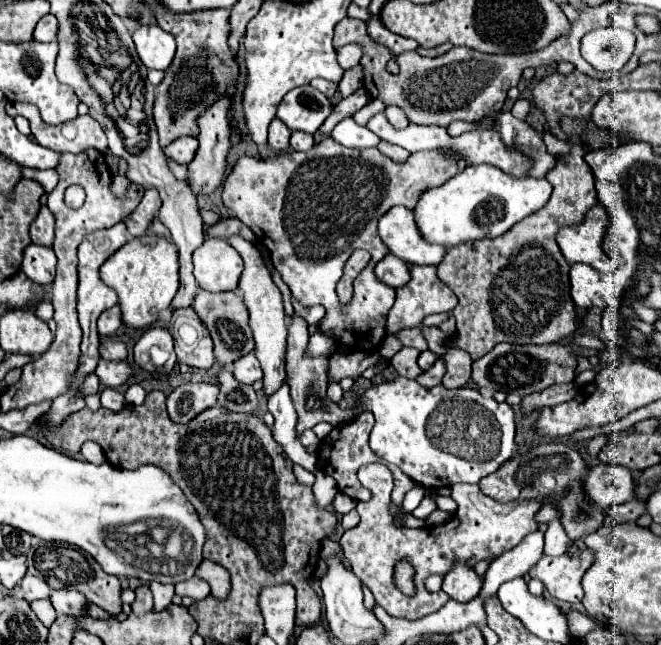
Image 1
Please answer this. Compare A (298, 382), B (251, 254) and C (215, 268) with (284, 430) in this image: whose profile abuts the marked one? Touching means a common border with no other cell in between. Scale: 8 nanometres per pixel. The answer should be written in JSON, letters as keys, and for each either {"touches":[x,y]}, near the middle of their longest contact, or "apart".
{"A":{"touches":[293,407]},"B":{"touches":[278,387]},"C":"apart"}

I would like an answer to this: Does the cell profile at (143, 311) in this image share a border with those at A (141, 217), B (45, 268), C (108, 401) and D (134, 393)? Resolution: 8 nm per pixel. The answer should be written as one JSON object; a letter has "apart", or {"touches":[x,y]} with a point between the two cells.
{"A":{"touches":[140,235]},"B":"apart","C":"apart","D":"apart"}

